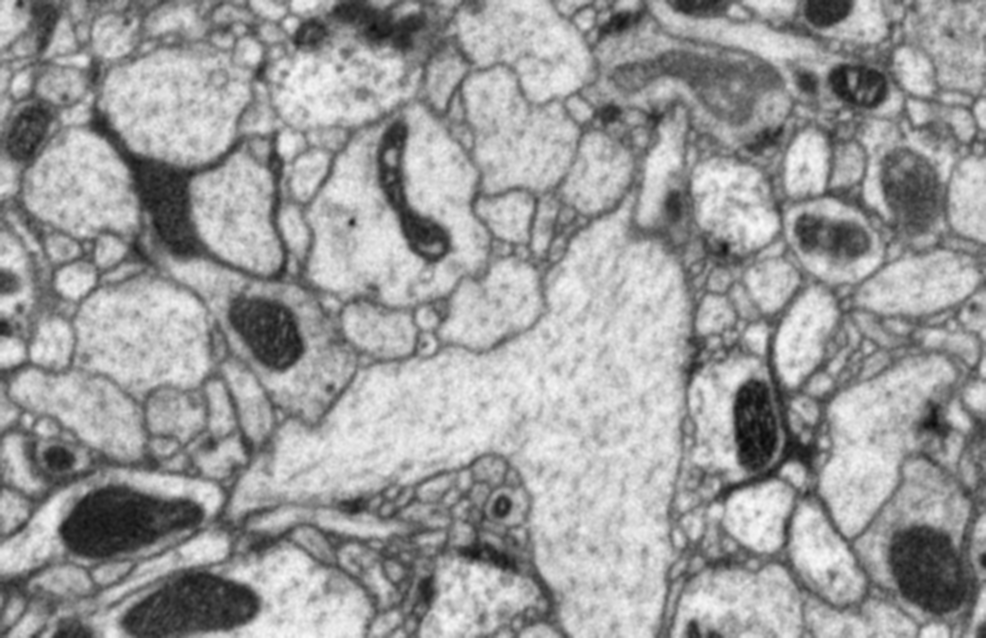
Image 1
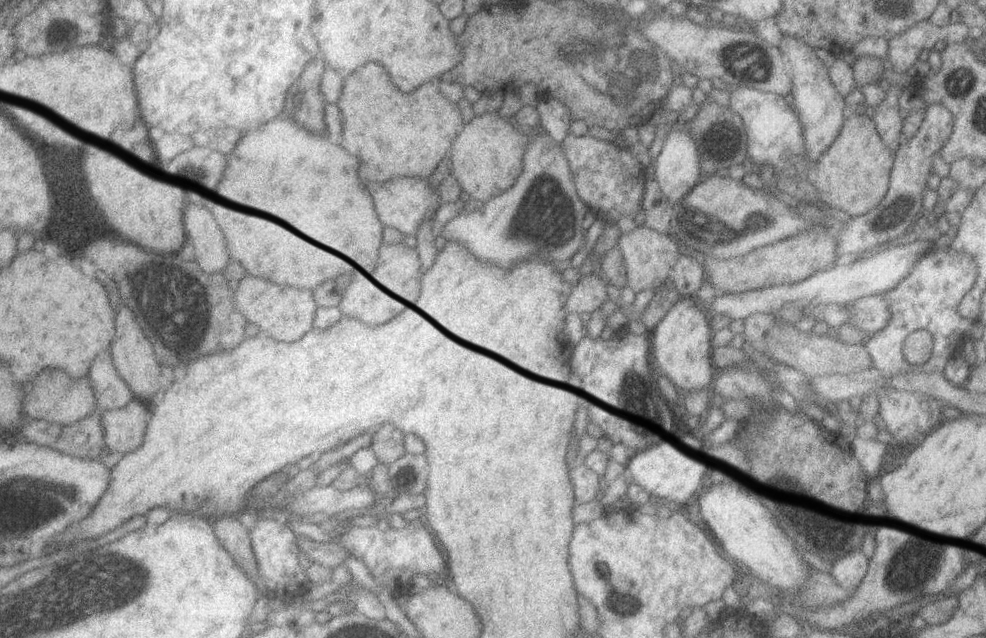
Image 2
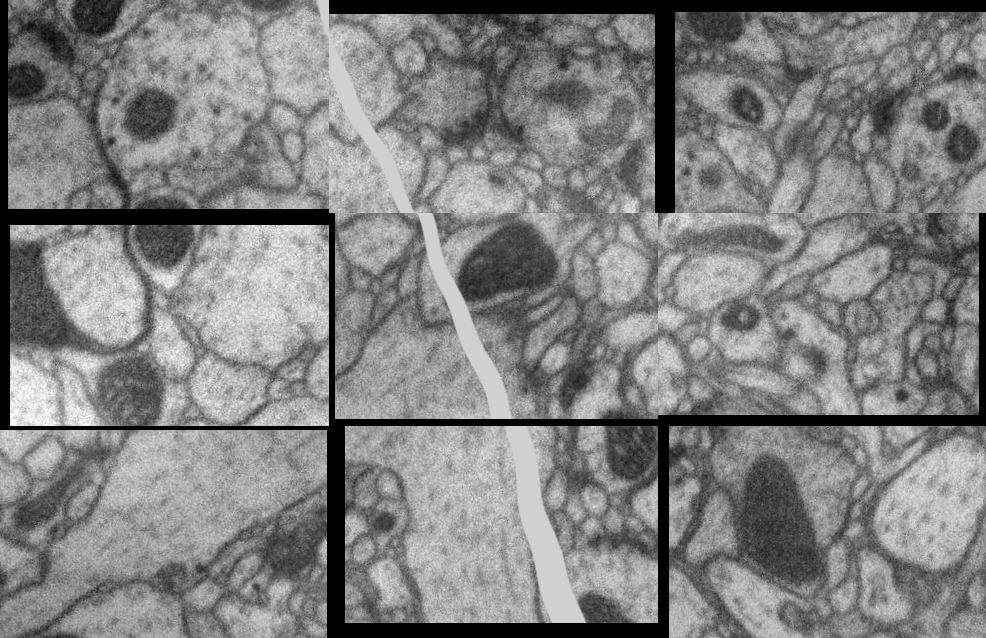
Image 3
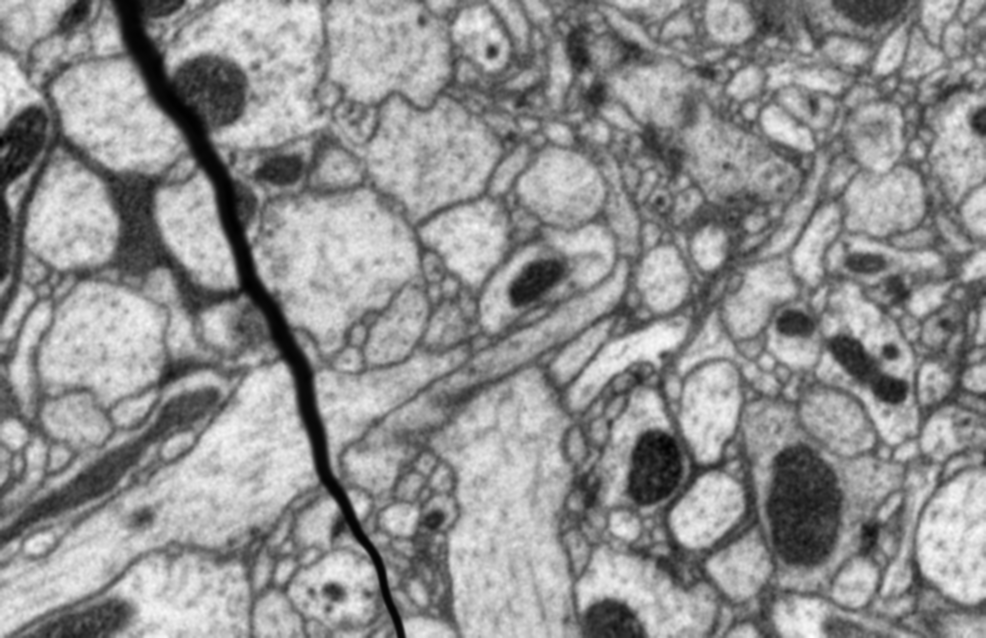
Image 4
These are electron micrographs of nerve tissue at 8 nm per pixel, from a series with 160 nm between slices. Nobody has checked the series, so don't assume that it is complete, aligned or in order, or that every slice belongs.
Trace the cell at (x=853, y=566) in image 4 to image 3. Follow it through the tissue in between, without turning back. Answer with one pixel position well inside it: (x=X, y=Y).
(x=836, y=558)

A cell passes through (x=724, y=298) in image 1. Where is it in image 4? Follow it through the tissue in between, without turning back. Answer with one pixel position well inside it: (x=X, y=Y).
(x=578, y=352)

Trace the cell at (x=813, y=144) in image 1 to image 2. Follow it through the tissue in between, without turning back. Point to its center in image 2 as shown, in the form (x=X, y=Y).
(x=677, y=169)

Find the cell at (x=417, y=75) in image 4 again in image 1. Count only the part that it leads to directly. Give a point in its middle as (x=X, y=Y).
(x=522, y=29)

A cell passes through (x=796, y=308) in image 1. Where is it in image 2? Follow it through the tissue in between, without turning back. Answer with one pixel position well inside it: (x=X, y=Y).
(x=681, y=345)

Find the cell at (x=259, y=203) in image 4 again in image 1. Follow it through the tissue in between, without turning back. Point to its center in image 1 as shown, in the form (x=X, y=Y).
(x=307, y=171)

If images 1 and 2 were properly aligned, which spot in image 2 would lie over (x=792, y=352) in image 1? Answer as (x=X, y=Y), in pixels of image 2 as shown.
(x=679, y=328)

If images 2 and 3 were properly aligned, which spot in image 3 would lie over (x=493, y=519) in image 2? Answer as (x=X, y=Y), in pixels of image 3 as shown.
(x=467, y=561)

